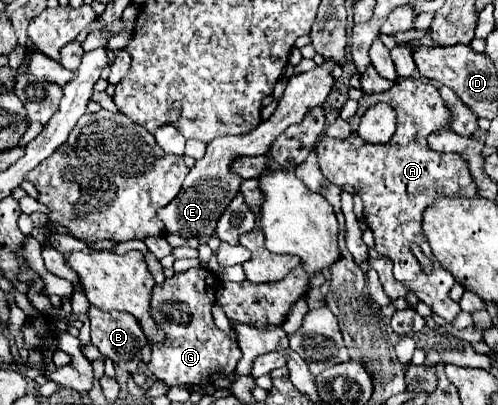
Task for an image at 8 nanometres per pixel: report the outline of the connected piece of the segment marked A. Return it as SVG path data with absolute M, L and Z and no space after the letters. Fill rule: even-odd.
M398 79L392 89L384 91L384 93L374 93L374 95L362 95L360 101L358 101L358 111L354 117L348 119L350 127L352 127L352 133L346 137L346 139L334 139L334 137L328 137L324 135L316 147L316 153L318 153L318 165L320 165L320 171L322 175L332 181L332 183L338 183L338 185L352 185L354 191L362 197L362 203L364 203L364 219L368 223L368 227L372 229L374 233L374 239L376 239L376 251L384 257L388 257L392 263L394 263L394 277L396 281L400 281L402 285L406 285L410 291L414 291L418 295L420 301L424 301L436 315L444 317L446 321L454 321L454 317L460 313L460 305L454 303L450 299L450 289L454 285L454 277L434 259L432 255L432 249L424 237L424 231L422 231L422 215L424 211L434 203L436 197L476 197L478 191L476 191L476 185L470 177L470 171L468 171L468 163L460 157L460 155L454 155L454 153L436 153L428 147L428 141L426 137L440 129L440 127L448 127L448 107L444 105L440 93L438 93L438 87L434 87L432 83L422 83L420 79ZM380 101L386 101L392 105L392 109L396 111L396 133L394 137L388 141L388 143L368 143L368 141L360 141L360 135L358 135L358 123L362 119L362 115L366 113L366 109L372 105L372 103L380 103ZM412 243L418 243L424 251L424 255L428 259L434 261L434 273L432 275L424 275L424 271L420 269L420 263L418 259L414 257L410 245Z

